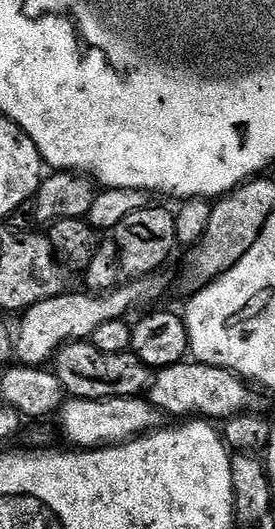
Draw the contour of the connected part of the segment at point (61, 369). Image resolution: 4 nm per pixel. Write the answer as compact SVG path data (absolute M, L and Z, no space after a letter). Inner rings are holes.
M70 341L58 351L55 358L55 372L69 397L79 399L111 399L112 397L140 397L149 388L151 370L144 365L136 353L107 355L91 343Z

